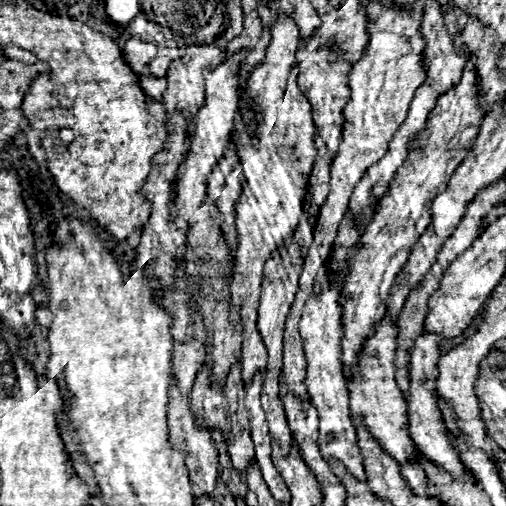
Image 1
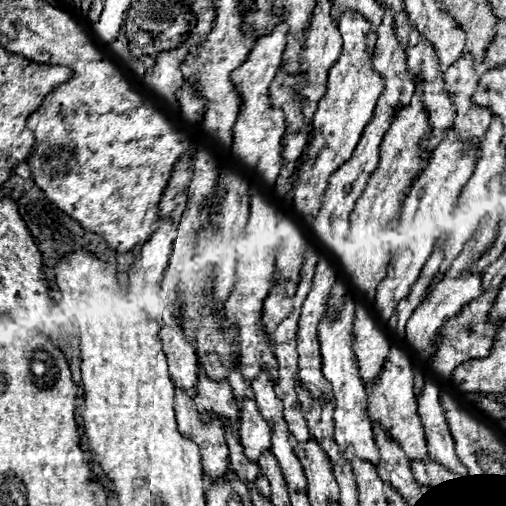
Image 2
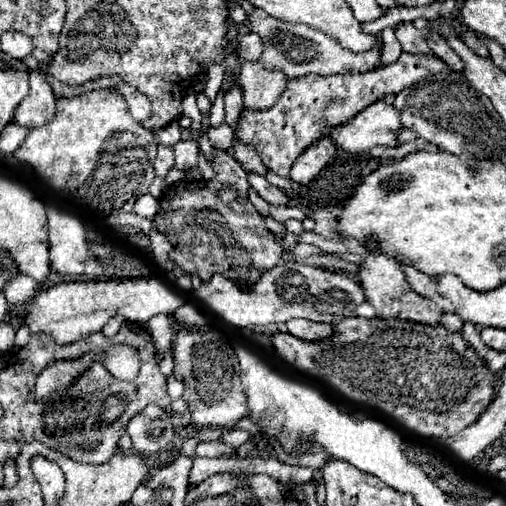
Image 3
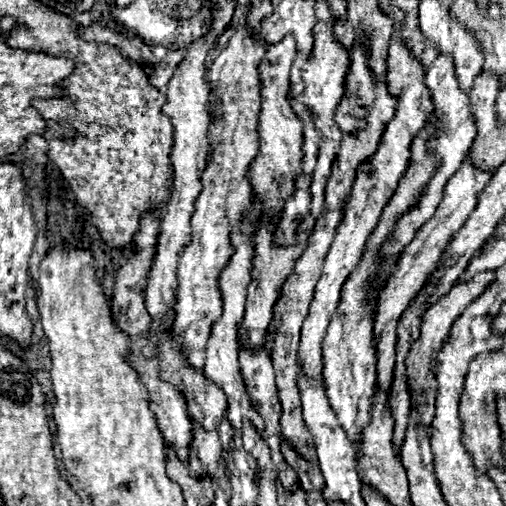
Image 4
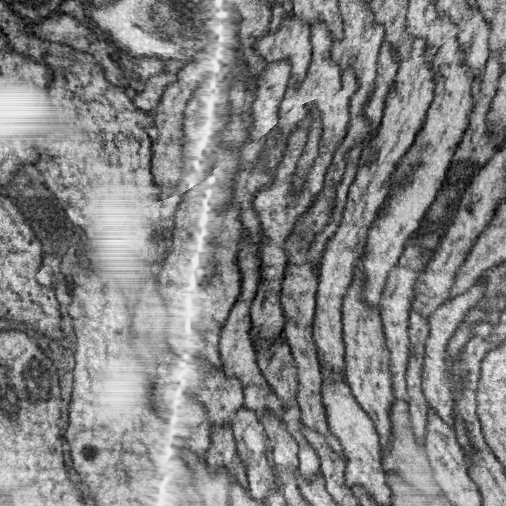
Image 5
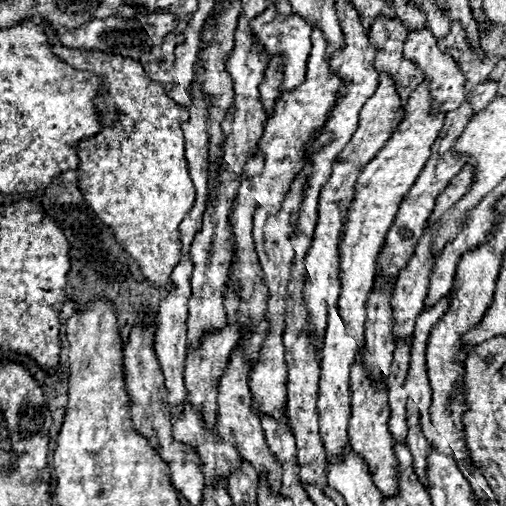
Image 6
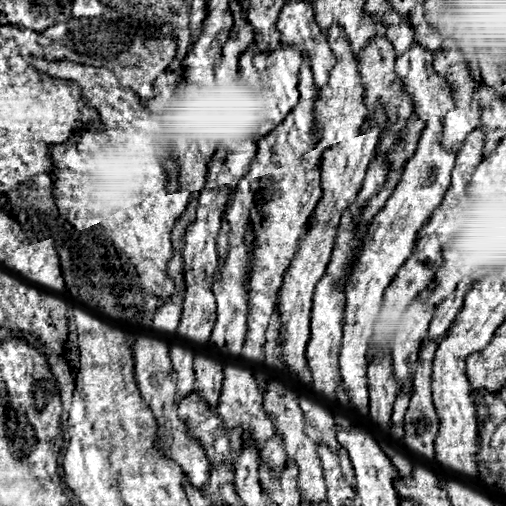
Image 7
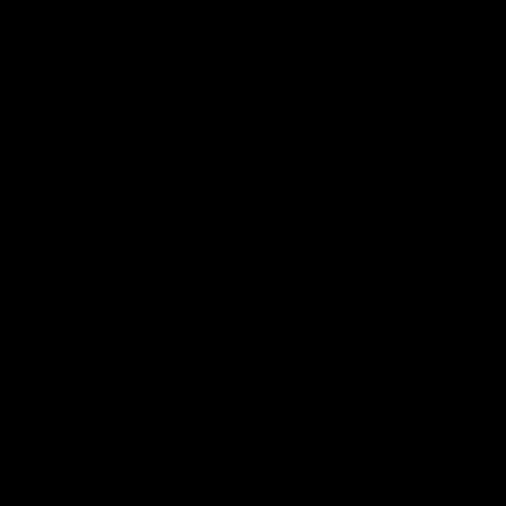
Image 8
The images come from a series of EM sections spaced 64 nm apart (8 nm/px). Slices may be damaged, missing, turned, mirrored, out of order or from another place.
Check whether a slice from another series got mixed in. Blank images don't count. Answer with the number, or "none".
3

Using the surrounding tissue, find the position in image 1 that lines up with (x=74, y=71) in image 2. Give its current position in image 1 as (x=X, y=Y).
(x=58, y=70)

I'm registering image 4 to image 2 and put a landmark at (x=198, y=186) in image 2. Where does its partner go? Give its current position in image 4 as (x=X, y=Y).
(x=176, y=222)

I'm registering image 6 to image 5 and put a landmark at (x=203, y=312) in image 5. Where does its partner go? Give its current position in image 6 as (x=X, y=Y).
(x=205, y=344)

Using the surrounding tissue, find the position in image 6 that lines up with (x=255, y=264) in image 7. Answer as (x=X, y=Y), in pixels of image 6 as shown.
(x=261, y=262)

